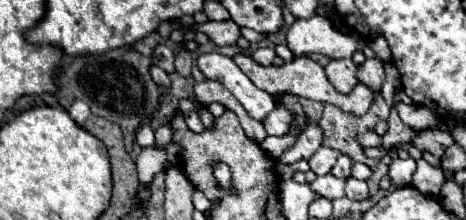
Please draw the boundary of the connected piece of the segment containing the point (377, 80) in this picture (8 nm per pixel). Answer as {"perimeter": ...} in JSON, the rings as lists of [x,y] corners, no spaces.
{"perimeter":[[[377,58],[365,60],[365,64],[361,64],[357,68],[357,80],[361,84],[365,84],[371,92],[379,92],[385,80],[385,72],[383,72],[383,64]]]}

